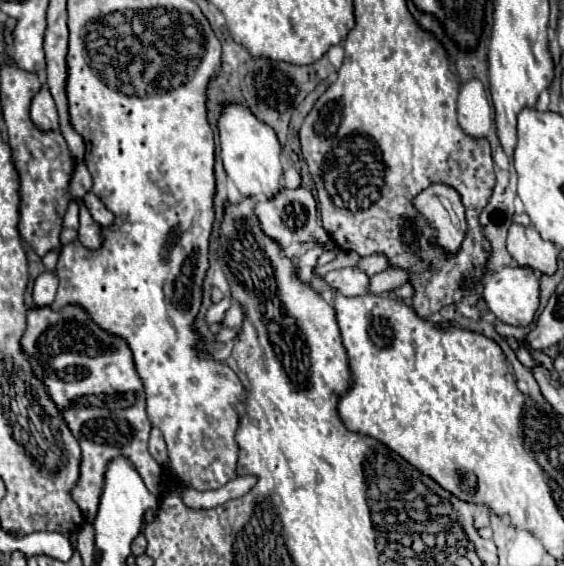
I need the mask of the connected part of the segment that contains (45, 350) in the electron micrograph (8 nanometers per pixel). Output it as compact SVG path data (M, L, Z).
M48 306L44 308L32 308L26 320L26 332L20 340L22 352L28 356L28 362L32 364L32 372L36 372L38 380L44 380L44 386L48 388L48 396L52 396L52 402L56 408L60 408L60 414L64 416L64 422L68 424L70 432L76 436L80 444L80 480L76 482L76 488L72 488L72 498L84 512L84 520L92 522L98 510L98 500L104 484L104 470L110 458L114 456L128 456L136 470L140 472L144 484L148 490L156 496L164 492L164 472L162 466L150 456L148 452L148 436L150 436L150 422L146 416L146 398L144 398L144 386L142 380L136 374L132 352L126 346L122 338L116 338L112 334L106 334L100 330L82 308L78 306L66 306L62 312L52 312Z

